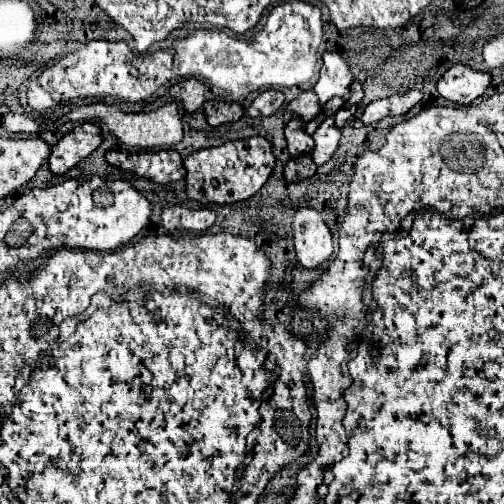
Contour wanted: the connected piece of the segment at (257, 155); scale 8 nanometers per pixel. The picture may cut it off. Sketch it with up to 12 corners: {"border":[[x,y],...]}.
{"border":[[264,137],[184,159],[186,195],[202,205],[252,197],[274,169]]}

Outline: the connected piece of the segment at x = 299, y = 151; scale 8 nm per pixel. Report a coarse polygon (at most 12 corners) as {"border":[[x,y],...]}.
{"border":[[300,119],[284,127],[288,151],[292,157],[310,153],[314,141],[304,131]]}

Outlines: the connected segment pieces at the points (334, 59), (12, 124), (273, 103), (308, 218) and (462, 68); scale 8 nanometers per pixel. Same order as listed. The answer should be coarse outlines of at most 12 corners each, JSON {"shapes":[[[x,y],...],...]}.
{"shapes":[[[324,53],[314,85],[320,105],[348,97],[352,73],[338,53]],[[20,113],[4,115],[10,133],[38,133],[40,125]],[[266,89],[246,107],[246,115],[266,117],[284,103],[282,91]],[[312,207],[292,221],[296,257],[316,267],[332,253],[332,235]],[[454,65],[436,89],[444,99],[468,105],[484,95],[490,73]]]}

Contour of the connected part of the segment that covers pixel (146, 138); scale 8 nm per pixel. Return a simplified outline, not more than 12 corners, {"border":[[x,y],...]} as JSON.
{"border":[[174,103],[148,113],[94,105],[124,147],[166,147],[182,139]]}

